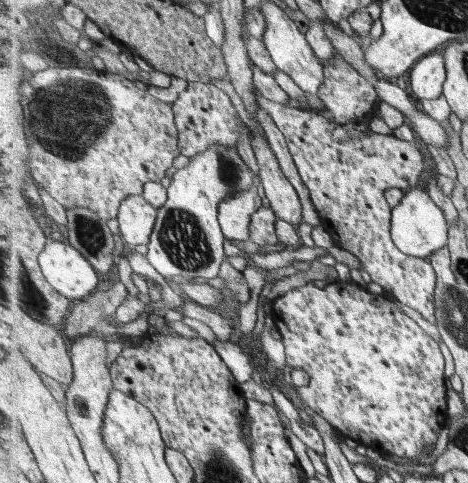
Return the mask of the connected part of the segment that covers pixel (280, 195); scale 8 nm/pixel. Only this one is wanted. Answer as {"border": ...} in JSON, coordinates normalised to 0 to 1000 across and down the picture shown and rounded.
{"border":[[[545,269],[536,271],[536,277],[541,277],[538,300],[558,346],[558,381],[577,429],[600,455],[641,468],[647,462],[647,422],[626,381],[596,348],[592,323],[575,304],[571,288]]]}

